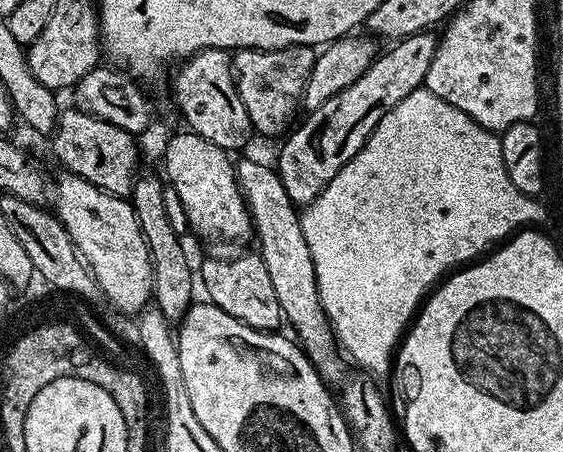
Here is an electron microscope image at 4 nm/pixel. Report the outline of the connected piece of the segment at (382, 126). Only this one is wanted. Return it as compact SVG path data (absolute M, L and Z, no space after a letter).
M426 88L414 90L409 92L409 96L405 96L405 100L401 100L401 104L397 104L397 108L393 108L379 121L375 131L367 137L367 142L357 152L357 156L353 156L353 160L349 160L349 164L345 164L345 168L341 168L341 172L337 172L337 176L333 176L333 180L329 180L329 184L316 196L314 202L302 211L301 221L305 232L305 244L309 244L309 256L313 256L313 268L317 276L317 292L321 300L321 308L326 312L327 318L335 330L335 336L342 353L346 357L348 354L359 365L356 367L360 371L376 376L375 374L383 374L386 370L388 373L392 369L397 347L400 345L409 323L416 317L421 303L428 297L432 287L448 271L478 259L488 248L494 247L500 240L514 235L520 228L527 228L532 224L543 222L541 215L544 203L538 197L521 192L517 188L517 184L513 184L513 180L509 180L509 172L505 172L505 160L501 156L499 139L500 135L496 131L487 130L481 124L477 124L469 116L465 116L465 112L453 108L453 104L445 104L445 100L441 100L441 96L433 96L433 92L429 92Z

